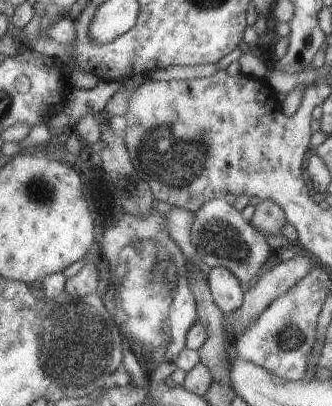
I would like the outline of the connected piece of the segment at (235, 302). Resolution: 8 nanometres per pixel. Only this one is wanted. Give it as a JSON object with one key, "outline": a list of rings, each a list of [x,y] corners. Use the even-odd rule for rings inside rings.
{"outline":[[[213,267],[206,275],[213,302],[223,314],[237,312],[244,303],[244,293],[238,278],[225,267]]]}

